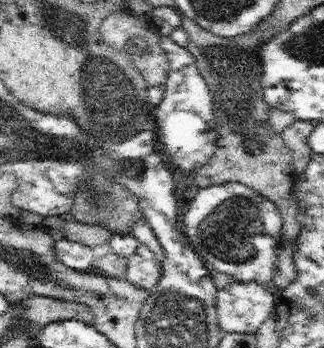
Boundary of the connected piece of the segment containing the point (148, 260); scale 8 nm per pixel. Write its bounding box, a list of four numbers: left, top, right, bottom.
[126,244,162,292]

